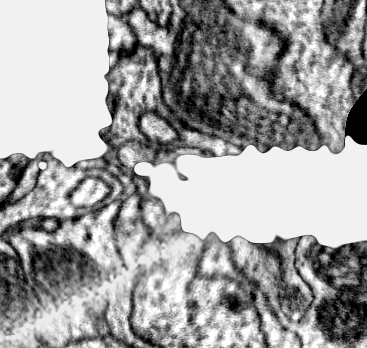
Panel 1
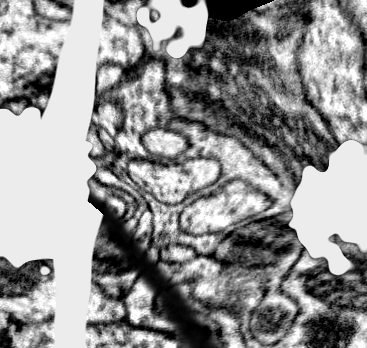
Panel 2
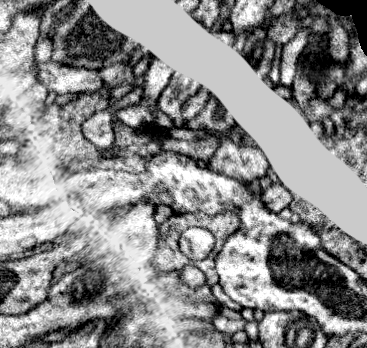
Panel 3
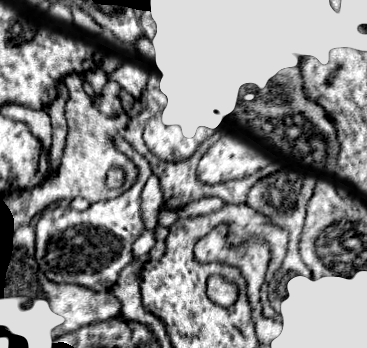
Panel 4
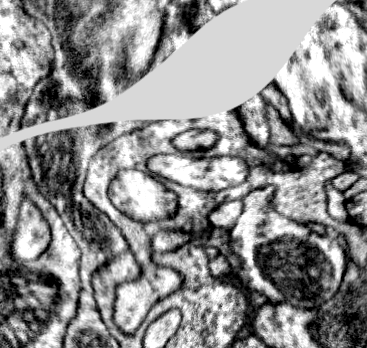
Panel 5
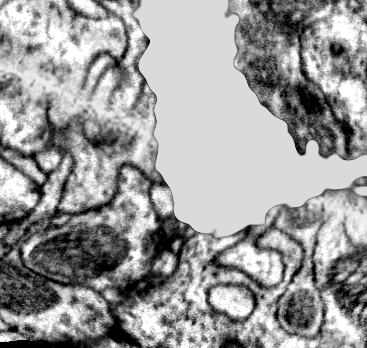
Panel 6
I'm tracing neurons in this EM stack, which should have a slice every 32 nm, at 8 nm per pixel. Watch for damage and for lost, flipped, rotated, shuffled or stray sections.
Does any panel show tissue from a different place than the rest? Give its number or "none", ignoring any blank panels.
3

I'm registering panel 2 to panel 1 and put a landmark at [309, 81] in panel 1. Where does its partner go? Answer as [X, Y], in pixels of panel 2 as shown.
[320, 77]

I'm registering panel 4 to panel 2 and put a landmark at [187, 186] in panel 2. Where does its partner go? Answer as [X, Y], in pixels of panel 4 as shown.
[200, 135]

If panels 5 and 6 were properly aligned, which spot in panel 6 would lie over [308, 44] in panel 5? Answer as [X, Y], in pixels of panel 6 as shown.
[51, 29]

